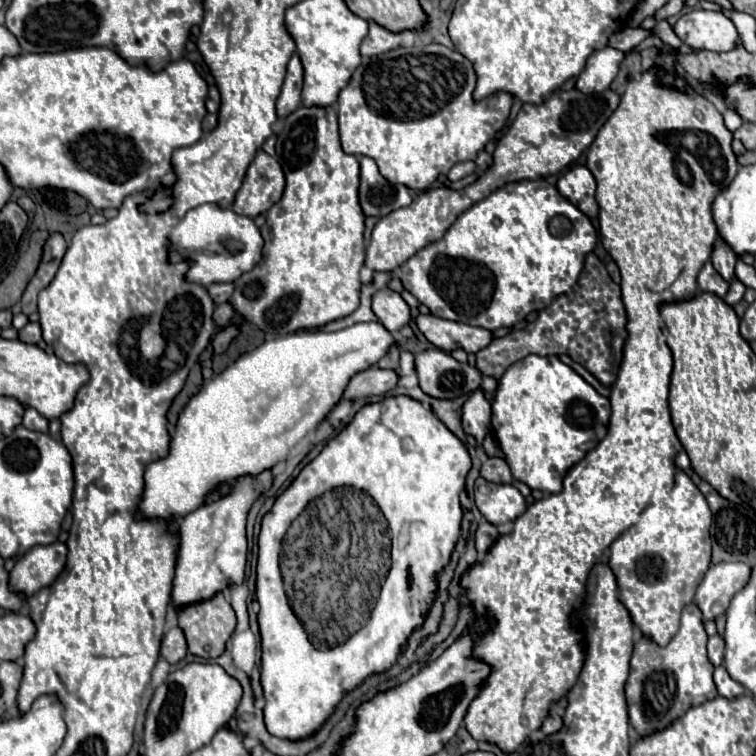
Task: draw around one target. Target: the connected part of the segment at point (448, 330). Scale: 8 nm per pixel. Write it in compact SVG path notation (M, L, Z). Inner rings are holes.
M417 315L415 323L429 343L445 351L461 347L467 353L477 353L479 349L487 347L493 339L493 333L483 327L455 323L435 315Z

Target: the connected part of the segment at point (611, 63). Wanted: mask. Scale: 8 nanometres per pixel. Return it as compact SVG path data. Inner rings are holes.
M605 47L601 51L595 51L583 69L583 73L577 77L577 89L583 91L585 95L589 93L601 93L609 89L611 81L619 73L619 65L625 59L625 51Z

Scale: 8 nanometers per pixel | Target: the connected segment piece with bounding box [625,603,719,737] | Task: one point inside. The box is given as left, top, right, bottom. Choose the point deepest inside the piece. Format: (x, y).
(665, 681)

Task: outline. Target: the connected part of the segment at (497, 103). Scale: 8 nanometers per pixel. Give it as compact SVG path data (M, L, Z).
M445 45L399 47L377 57L363 57L337 101L341 147L349 155L375 159L381 175L391 179L391 183L403 183L413 191L423 191L437 175L447 173L455 163L475 159L485 143L495 139L509 119L513 97L501 91L477 101L473 99L475 83L477 75L473 63Z

